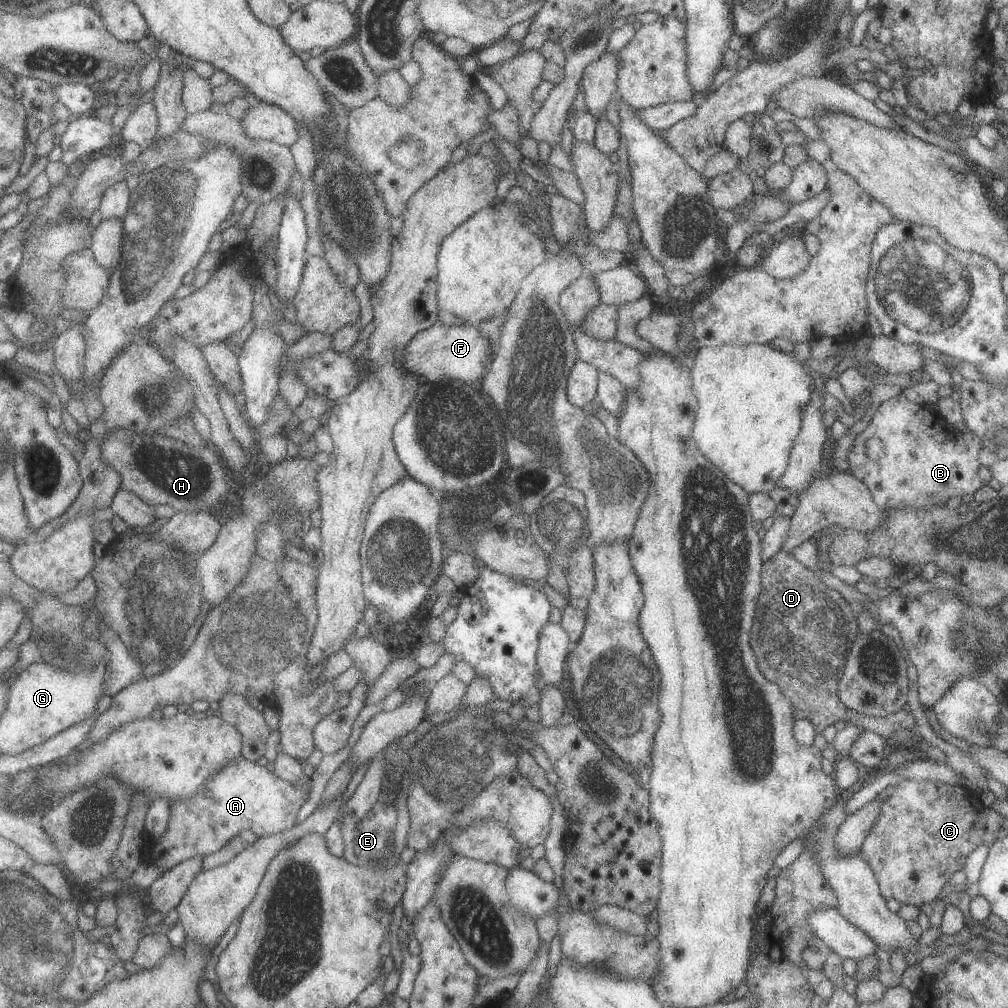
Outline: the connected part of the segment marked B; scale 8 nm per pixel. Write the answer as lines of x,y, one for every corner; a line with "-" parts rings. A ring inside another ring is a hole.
901,392
888,400
879,402
879,406
875,408
875,411
870,416
870,420
865,425
864,430
854,436
847,454
848,470
855,478
857,478
857,480
864,483
864,485
868,488
869,494
871,495
871,500
874,500
874,503
880,509
894,509
903,507
905,510
909,507
910,509
921,510
922,508
927,508
931,505
944,506
946,500
950,496
960,496
964,498
966,495
972,495
978,488
981,488
981,486
984,485
981,478
977,475
977,470
979,470
979,467
981,466
977,461
977,450
979,450
979,448
983,448
981,439
978,439
975,435
967,434
961,430
958,430
952,424
947,423
937,410
933,411
929,408
929,406
915,404
915,402
907,400
905,395
-
869,437
877,437
882,442
883,454
877,460
871,460
868,456
865,456
864,442
865,439
868,439

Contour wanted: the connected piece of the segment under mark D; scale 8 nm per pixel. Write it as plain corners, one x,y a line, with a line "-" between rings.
780,550
777,554
771,555
771,558
762,561
760,568
760,591
757,597
757,604
755,614
753,617
753,624
748,632
748,641
752,648
752,656
755,658
756,665
761,671
761,674
772,683
777,683
780,691
790,700
792,704
792,717
794,720
807,719
812,722
816,734
827,728
830,724
834,724
838,720
845,721
847,712
846,706
838,699
838,680
842,675
844,668
845,657
848,655
848,650
852,645
853,640
859,633
857,617
853,614
853,605
849,605
848,602
841,597
839,591
828,588
817,578
817,572
811,569
805,568
803,564
797,562
790,552

